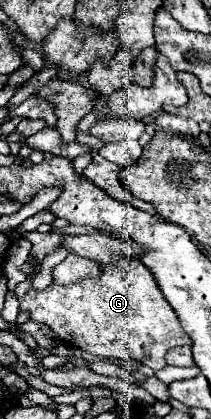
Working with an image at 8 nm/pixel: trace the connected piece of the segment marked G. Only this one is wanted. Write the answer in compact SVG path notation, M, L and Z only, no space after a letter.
M116 255L114 263L100 265L102 271L98 277L86 277L70 285L50 283L44 291L30 289L20 297L20 309L26 311L32 321L48 325L70 347L114 361L134 359L154 371L162 369L168 349L192 343L188 333L160 293L152 273L140 261Z

